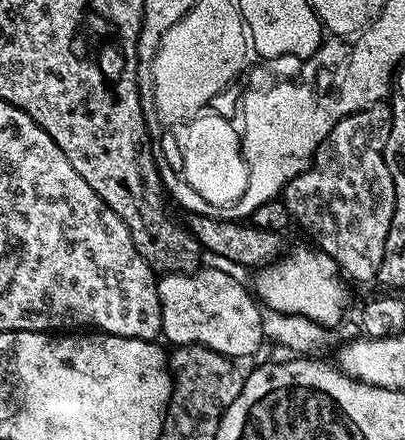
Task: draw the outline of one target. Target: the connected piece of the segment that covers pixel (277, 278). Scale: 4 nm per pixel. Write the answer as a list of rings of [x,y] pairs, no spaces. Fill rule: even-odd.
[[[317,247],[309,248],[294,249],[287,257],[279,256],[269,265],[261,266],[257,270],[258,278],[255,279],[253,288],[266,309],[307,317],[323,327],[341,326],[344,321],[342,316],[350,305],[351,286],[332,255]]]

